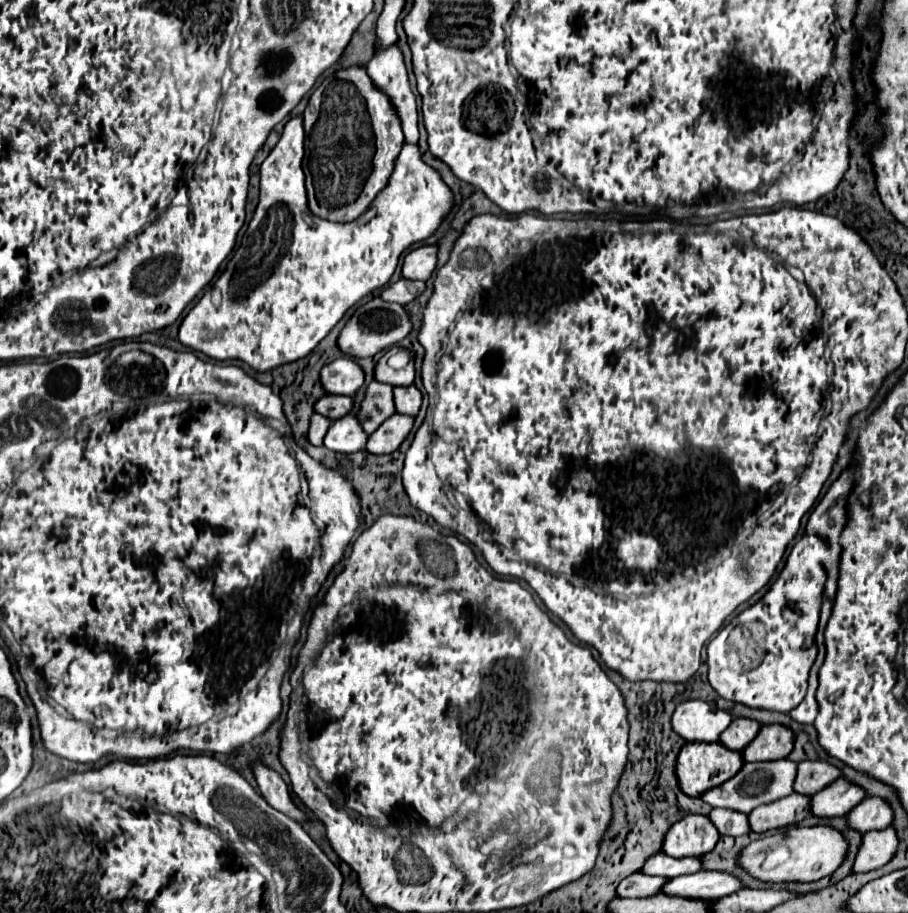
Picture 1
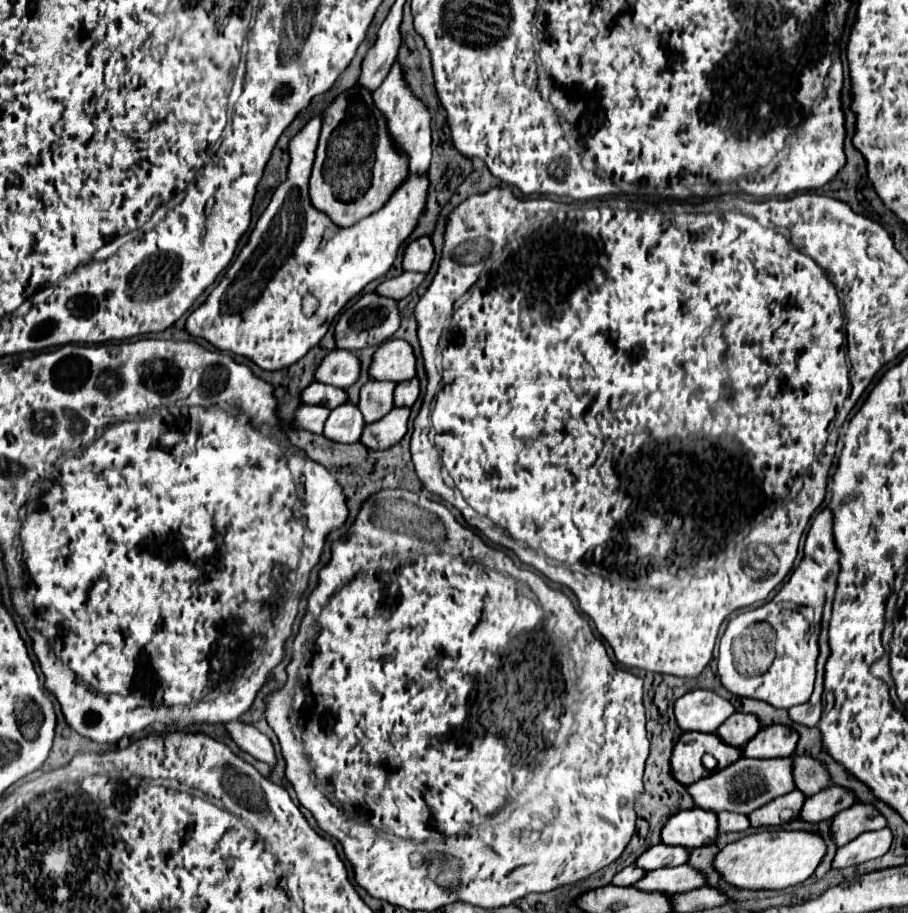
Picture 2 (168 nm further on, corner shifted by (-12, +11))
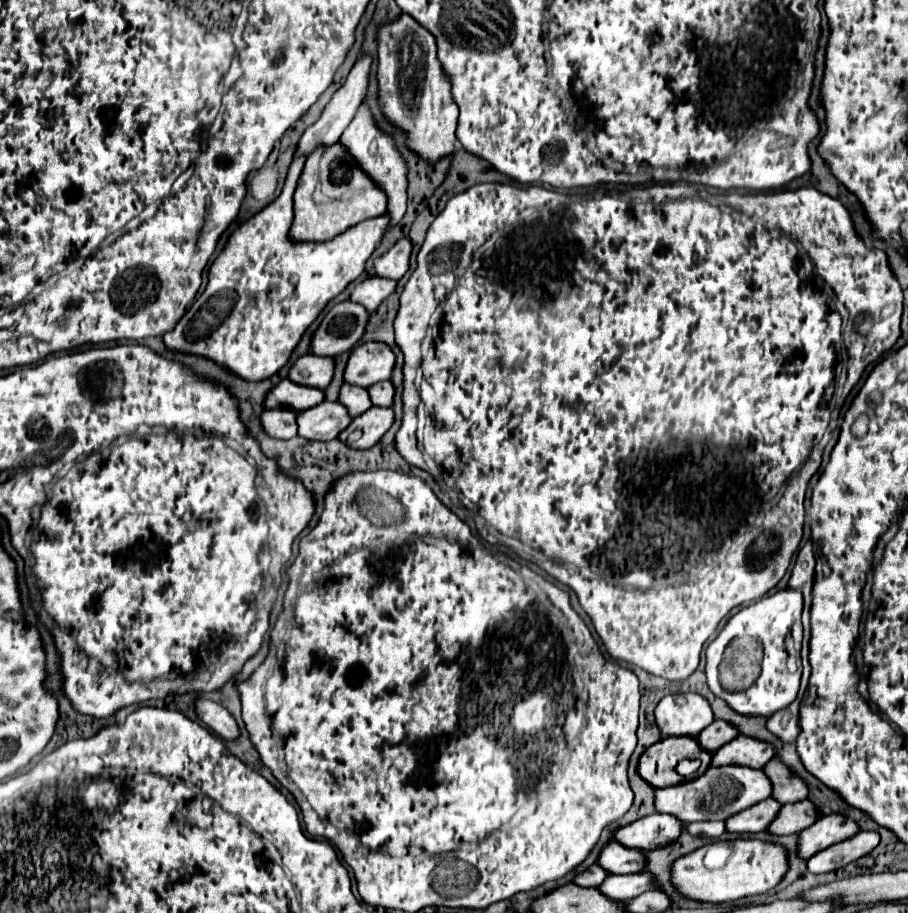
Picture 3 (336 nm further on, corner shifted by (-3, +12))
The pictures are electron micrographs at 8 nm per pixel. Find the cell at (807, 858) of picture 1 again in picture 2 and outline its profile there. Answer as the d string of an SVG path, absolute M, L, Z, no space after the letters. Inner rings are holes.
M762 831L746 835L740 841L728 843L720 849L712 861L716 873L736 889L786 889L806 881L822 857L826 855L826 845L818 833L806 831Z

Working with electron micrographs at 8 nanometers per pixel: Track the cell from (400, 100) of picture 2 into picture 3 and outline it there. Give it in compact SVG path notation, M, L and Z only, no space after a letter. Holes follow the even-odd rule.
M363 104L355 118L351 120L351 124L345 128L343 136L341 136L343 144L347 146L347 150L351 152L351 156L359 162L359 166L385 190L389 202L387 202L387 212L391 214L391 224L397 224L403 214L405 214L405 208L407 208L407 162L405 158L401 156L401 152L397 150L395 146L395 140L391 134L383 132L375 118L373 118L373 112L369 110L367 104Z

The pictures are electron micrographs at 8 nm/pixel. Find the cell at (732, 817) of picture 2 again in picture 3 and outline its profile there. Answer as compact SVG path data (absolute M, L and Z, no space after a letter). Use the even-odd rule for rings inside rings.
M713 820L713 822L695 822L695 824L689 824L687 826L687 832L689 834L695 834L695 836L717 838L717 836L725 834L727 828L725 828L725 822L723 820Z

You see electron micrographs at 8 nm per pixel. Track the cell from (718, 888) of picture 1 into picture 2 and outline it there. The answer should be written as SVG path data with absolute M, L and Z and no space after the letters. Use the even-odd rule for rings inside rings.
M678 865L678 867L662 867L656 871L648 871L632 887L646 893L662 893L670 897L674 893L684 893L700 885L704 885L704 877L696 869L688 865Z

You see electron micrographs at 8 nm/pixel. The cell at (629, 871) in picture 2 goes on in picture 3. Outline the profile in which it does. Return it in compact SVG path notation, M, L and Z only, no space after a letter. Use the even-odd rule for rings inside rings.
M593 864L589 870L585 870L585 872L581 872L581 874L577 874L575 876L575 884L579 884L579 886L601 886L601 882L607 878L607 870L605 868L601 868L599 864Z

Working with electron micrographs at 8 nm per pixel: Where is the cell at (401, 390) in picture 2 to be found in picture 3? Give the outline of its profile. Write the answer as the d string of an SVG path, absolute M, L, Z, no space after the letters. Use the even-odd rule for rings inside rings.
M389 380L379 382L379 384L373 384L373 386L369 386L367 390L369 390L371 402L373 402L375 406L393 406L393 404L389 404L389 402L393 402L393 398L395 398L395 386L393 386Z

